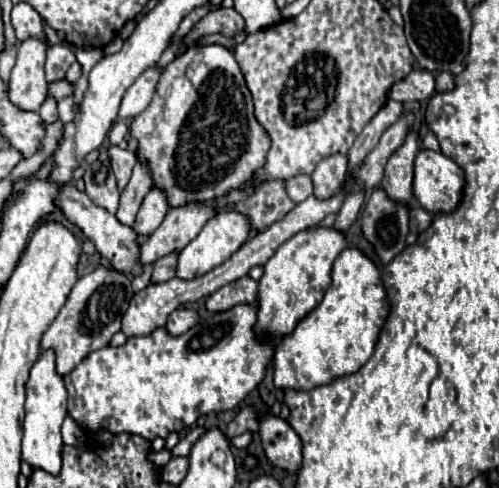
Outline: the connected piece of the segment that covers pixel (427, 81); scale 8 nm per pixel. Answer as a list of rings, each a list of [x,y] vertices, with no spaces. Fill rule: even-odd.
[[[414,70],[404,80],[398,80],[392,90],[390,98],[396,102],[414,102],[414,100],[428,100],[434,94],[434,76],[428,70]]]

